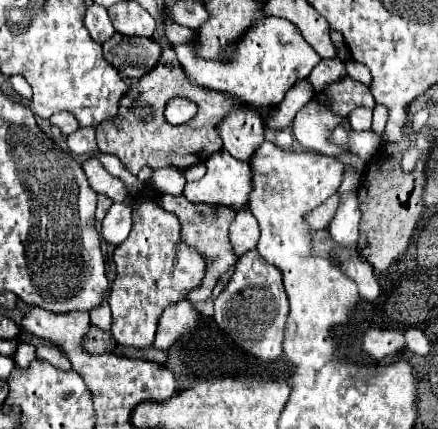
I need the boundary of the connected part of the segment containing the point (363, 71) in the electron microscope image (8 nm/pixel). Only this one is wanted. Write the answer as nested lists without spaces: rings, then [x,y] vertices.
[[[352,58],[346,60],[346,72],[350,78],[362,82],[362,84],[370,84],[370,70],[358,62],[354,62]]]

